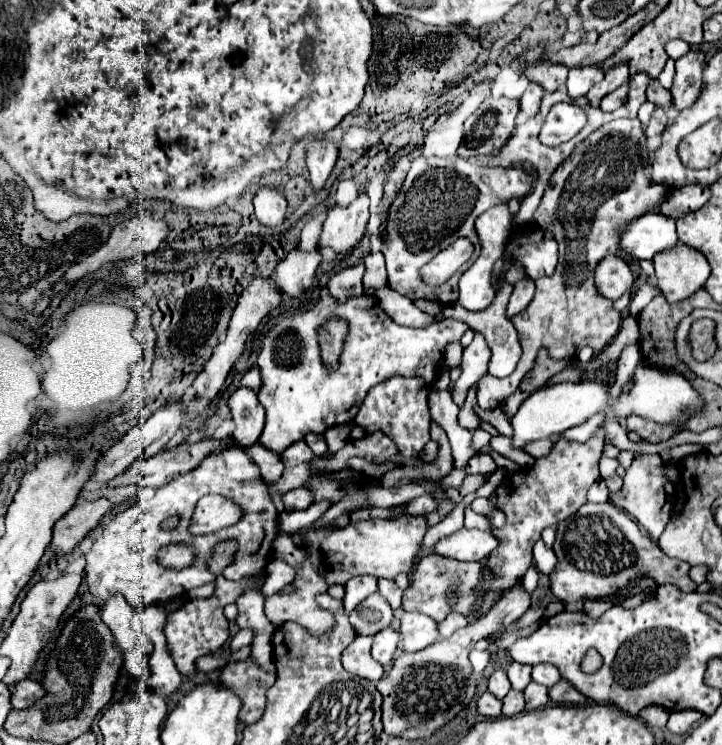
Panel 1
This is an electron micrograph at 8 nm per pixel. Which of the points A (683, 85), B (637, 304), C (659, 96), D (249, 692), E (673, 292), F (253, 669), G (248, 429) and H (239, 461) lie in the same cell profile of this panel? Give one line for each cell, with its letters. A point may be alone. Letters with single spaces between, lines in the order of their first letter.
A
B
C
D F
E
G
H

